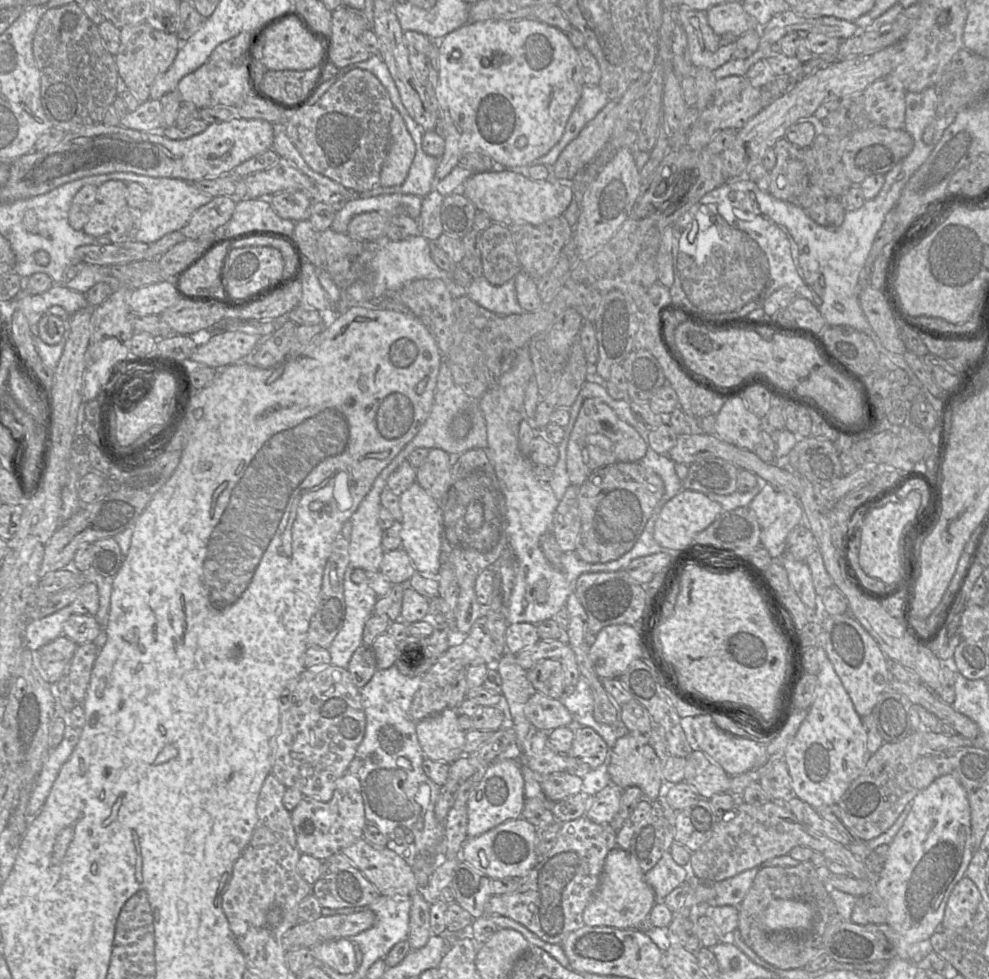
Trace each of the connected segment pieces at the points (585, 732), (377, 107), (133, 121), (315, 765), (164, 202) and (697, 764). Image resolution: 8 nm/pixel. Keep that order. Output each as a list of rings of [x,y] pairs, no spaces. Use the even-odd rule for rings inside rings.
[[[580,727],[574,731],[571,750],[568,754],[594,770],[601,766],[607,756],[608,747],[592,728]]]
[[[356,68],[334,83],[315,103],[287,113],[285,131],[308,166],[354,192],[380,185],[380,172],[390,146],[393,103],[370,71]]]
[[[149,99],[120,119],[120,126],[142,132],[158,132],[163,128],[163,110],[159,100]]]
[[[327,665],[320,668],[305,668],[295,679],[290,680],[279,699],[280,727],[275,740],[274,763],[271,774],[287,788],[295,788],[303,796],[321,802],[329,802],[336,781],[347,771],[356,757],[356,750],[364,738],[366,716],[359,689],[353,684],[347,668]]]
[[[114,172],[105,175],[108,176],[108,181],[136,182],[142,185],[150,195],[149,205],[142,211],[141,226],[134,239],[136,242],[152,244],[166,234],[181,231],[188,224],[194,212],[213,199],[210,194],[201,192],[192,183],[181,179],[150,177],[128,172]]]
[[[692,751],[687,757],[684,782],[693,786],[704,799],[729,792],[731,777],[703,751]]]

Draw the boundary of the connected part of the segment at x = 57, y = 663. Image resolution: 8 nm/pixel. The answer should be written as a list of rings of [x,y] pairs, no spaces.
[[[65,635],[42,646],[34,653],[34,663],[42,678],[55,684],[64,674],[75,655],[78,645]]]

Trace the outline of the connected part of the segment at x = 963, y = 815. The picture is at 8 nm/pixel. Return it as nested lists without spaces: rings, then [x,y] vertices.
[[[947,774],[935,779],[915,795],[911,804],[911,810],[902,827],[889,843],[887,857],[876,883],[852,876],[830,875],[824,884],[826,890],[830,887],[855,897],[863,897],[871,891],[876,891],[883,899],[887,910],[886,924],[909,944],[928,940],[941,928],[948,897],[958,881],[965,876],[973,856],[970,806],[967,793],[956,777]]]

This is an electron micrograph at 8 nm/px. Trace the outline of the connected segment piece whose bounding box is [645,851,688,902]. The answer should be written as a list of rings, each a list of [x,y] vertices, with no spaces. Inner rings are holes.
[[[666,851],[657,864],[645,873],[645,881],[653,889],[656,902],[664,898],[687,878],[688,872],[678,865],[670,851]]]

